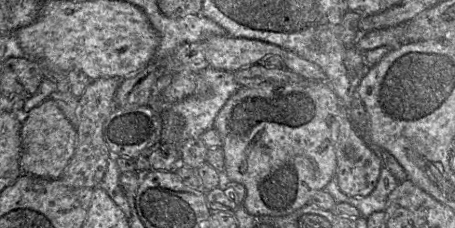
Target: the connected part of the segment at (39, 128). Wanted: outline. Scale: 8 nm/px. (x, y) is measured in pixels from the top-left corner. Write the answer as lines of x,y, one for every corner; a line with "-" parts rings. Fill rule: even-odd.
46,99
23,115
20,158
23,174
45,179
60,179
74,154
76,142
76,127
71,124
53,99

